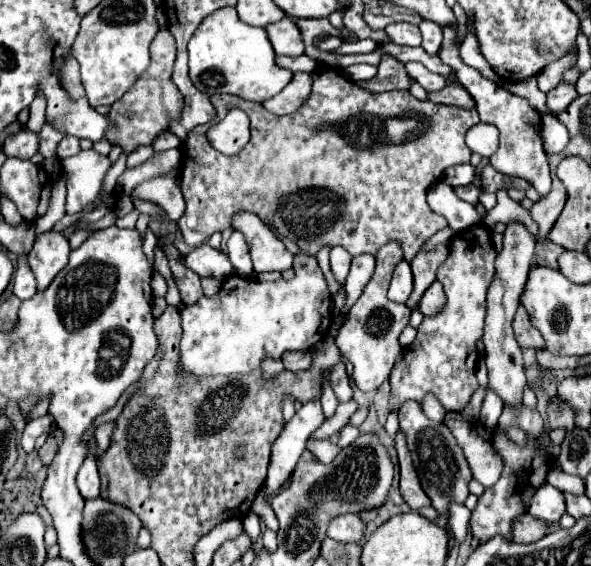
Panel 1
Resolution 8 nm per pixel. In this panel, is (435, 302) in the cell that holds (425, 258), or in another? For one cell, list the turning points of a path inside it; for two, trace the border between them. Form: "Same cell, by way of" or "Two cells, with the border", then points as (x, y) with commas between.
Two cells, with the border (413, 309), (426, 292), (426, 289), (436, 280)

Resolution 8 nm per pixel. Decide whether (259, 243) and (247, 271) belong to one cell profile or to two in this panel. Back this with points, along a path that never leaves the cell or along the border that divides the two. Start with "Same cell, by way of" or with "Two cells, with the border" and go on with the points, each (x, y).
Two cells, with the border (233, 230), (241, 231), (246, 236), (249, 245), (250, 255), (252, 258), (253, 268), (256, 275)

